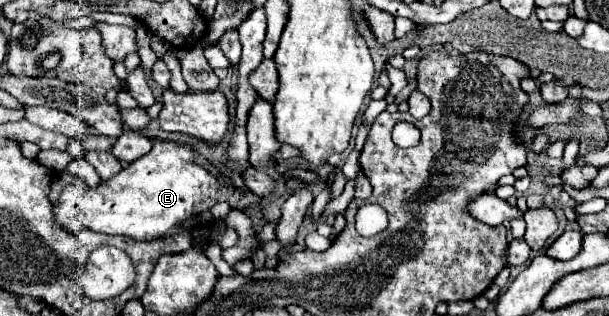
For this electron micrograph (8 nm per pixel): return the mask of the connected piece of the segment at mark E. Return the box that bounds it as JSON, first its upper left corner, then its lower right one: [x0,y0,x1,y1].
[53,142,233,242]

